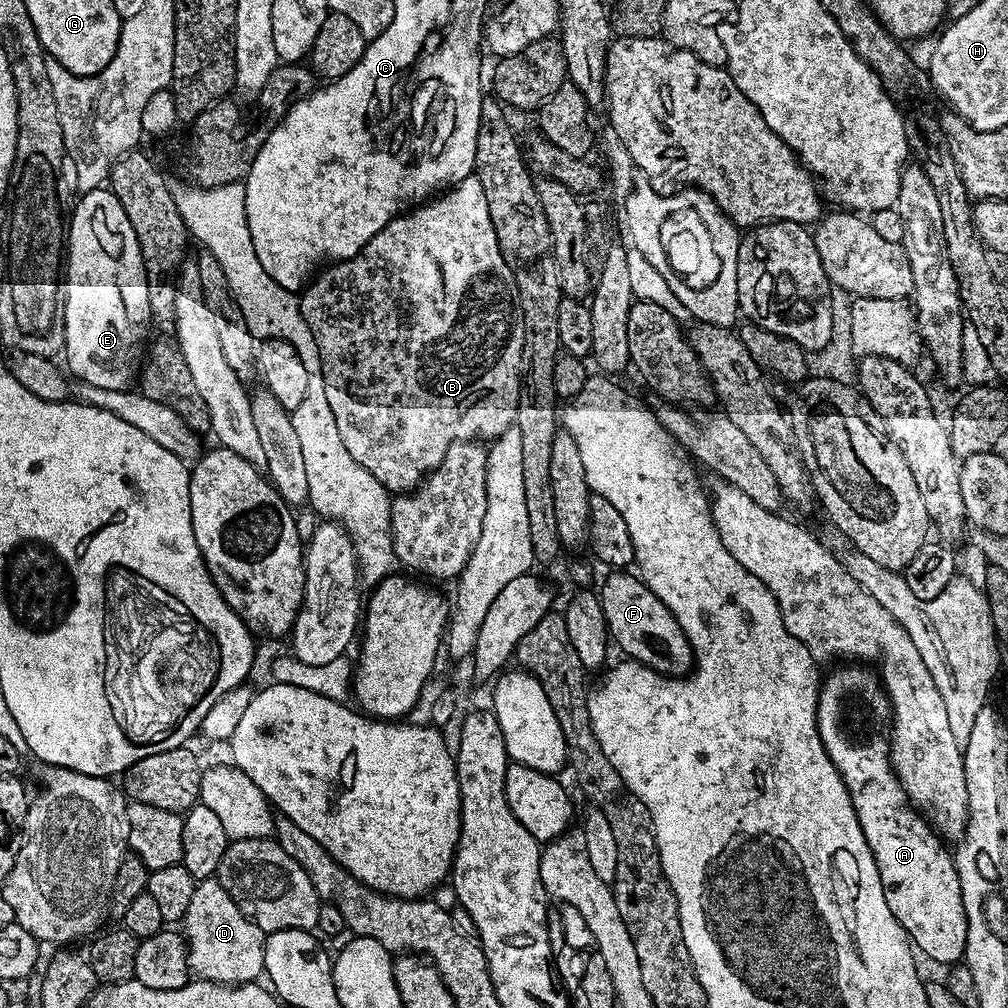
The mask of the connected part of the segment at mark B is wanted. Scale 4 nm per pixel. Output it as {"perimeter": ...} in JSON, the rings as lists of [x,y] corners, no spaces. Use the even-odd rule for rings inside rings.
{"perimeter":[[[476,175],[466,177],[443,194],[395,216],[386,227],[378,230],[378,234],[374,234],[374,238],[370,238],[370,242],[366,242],[366,246],[362,246],[357,256],[325,267],[303,289],[299,301],[300,312],[318,346],[322,382],[326,386],[330,410],[334,410],[334,422],[338,422],[338,434],[342,434],[342,446],[346,446],[346,450],[350,450],[350,458],[370,470],[370,474],[374,474],[389,493],[408,494],[419,488],[421,480],[440,465],[442,458],[446,458],[446,450],[450,450],[452,444],[460,440],[491,442],[515,425],[520,397],[524,323],[516,279],[506,258],[502,258],[502,250],[494,234],[494,222],[490,222],[490,206],[486,206],[486,190],[482,190],[482,182]]]}

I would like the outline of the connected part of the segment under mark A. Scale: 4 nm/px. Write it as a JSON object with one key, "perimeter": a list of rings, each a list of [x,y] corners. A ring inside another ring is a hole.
{"perimeter":[[[868,666],[844,667],[848,668],[836,668],[829,676],[825,675],[820,686],[816,725],[822,738],[822,746],[826,746],[826,754],[830,754],[830,760],[834,762],[842,782],[846,782],[848,787],[854,810],[858,814],[858,822],[862,826],[862,834],[866,834],[866,842],[876,859],[878,874],[882,878],[886,894],[886,906],[890,906],[894,918],[898,918],[898,922],[906,930],[917,953],[925,952],[934,963],[944,964],[943,966],[961,963],[966,950],[968,923],[953,853],[944,849],[945,841],[937,836],[935,828],[912,807],[906,790],[902,790],[892,770],[890,740],[886,735],[885,724],[890,705],[879,675]]]}

